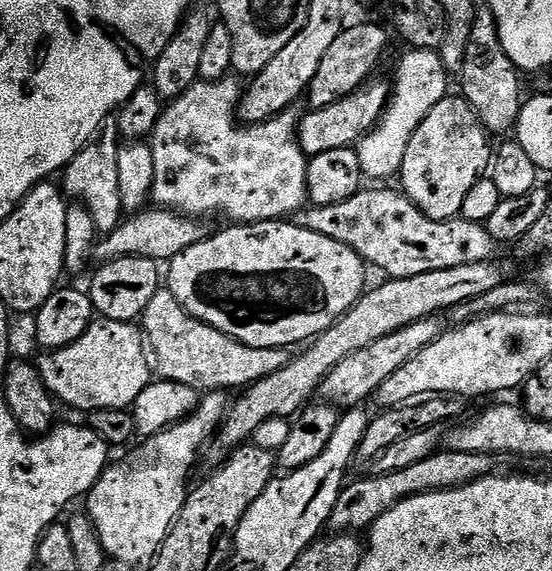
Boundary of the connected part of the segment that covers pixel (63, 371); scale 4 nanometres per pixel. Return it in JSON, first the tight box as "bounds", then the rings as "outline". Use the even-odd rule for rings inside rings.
{"bounds":[36,318,152,414],"outline":[[[101,318],[95,319],[94,323],[91,324],[90,328],[85,332],[85,334],[80,338],[76,338],[76,342],[72,342],[63,348],[55,348],[49,354],[42,355],[46,356],[42,356],[40,358],[37,357],[36,363],[46,385],[50,387],[51,392],[54,393],[55,397],[57,397],[57,399],[61,401],[63,405],[66,403],[70,408],[79,408],[83,414],[89,414],[91,412],[95,412],[96,410],[104,410],[105,408],[129,409],[131,405],[133,405],[134,400],[140,397],[140,392],[144,390],[145,387],[149,386],[152,381],[152,360],[148,355],[148,345],[144,339],[144,333],[141,327],[134,322],[120,322],[119,320],[104,320]]]}

